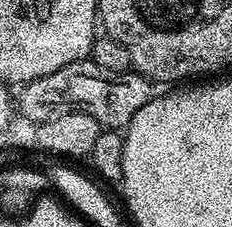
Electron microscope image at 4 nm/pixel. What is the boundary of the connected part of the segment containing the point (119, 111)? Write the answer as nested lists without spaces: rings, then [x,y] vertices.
[[[87,57],[72,65],[64,65],[64,69],[56,69],[56,73],[48,73],[48,77],[33,79],[17,92],[16,105],[23,120],[37,122],[39,119],[49,120],[70,113],[91,114],[102,129],[125,129],[136,117],[144,105],[155,94],[156,87],[133,69],[124,73],[111,73],[109,69],[100,69],[94,60]]]

